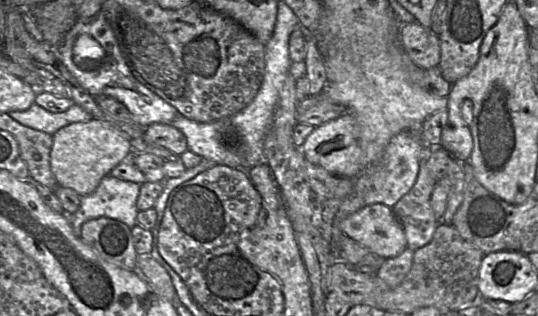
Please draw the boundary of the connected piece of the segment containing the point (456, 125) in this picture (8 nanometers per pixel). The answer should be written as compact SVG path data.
M461 105L458 115L456 111L448 111L448 122L441 134L441 146L458 161L467 162L473 150L473 137L470 126L462 118Z

